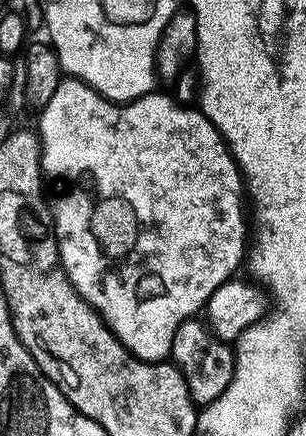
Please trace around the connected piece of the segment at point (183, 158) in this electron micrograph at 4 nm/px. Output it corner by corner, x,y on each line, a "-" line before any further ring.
70,76
64,77
63,81
57,84
57,92
53,92
49,104
42,107
39,118
39,126
37,125
37,133
39,142
43,146
43,173
49,179
49,186
55,189
55,198
50,199
49,205
51,208
51,220
55,224
55,239
59,245
59,262
63,265
64,272
69,276
69,280
73,284
73,288
86,302
93,307
103,318
103,323
115,333
115,338
121,340
121,344
133,356
137,356
143,362
161,362
171,358
171,349
173,348
173,338
177,333
177,328
181,327
183,321
194,319
206,307
209,296
213,296
213,292
217,292
217,288
221,288
221,284
230,282
235,270
239,265
244,265
245,255
249,250
249,234
247,238
247,218
243,215
243,196
245,200
245,179
239,165
236,164
235,158
231,155
230,148
227,147
227,142
220,136
219,130
213,125
208,118
203,115
202,110
198,108
190,108
188,105
182,105
176,101
170,93
159,94
160,92
152,92
141,96
132,102
118,103
110,102
107,98
102,98
100,94
92,89
91,86
86,86
79,78

